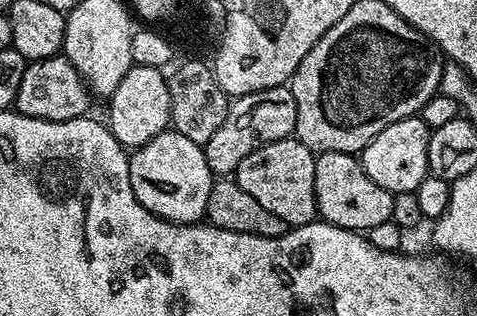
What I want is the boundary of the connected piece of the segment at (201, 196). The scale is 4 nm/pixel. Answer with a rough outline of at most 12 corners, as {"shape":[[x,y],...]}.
{"shape":[[166,128],[129,154],[131,192],[156,218],[205,218],[204,149]]}

